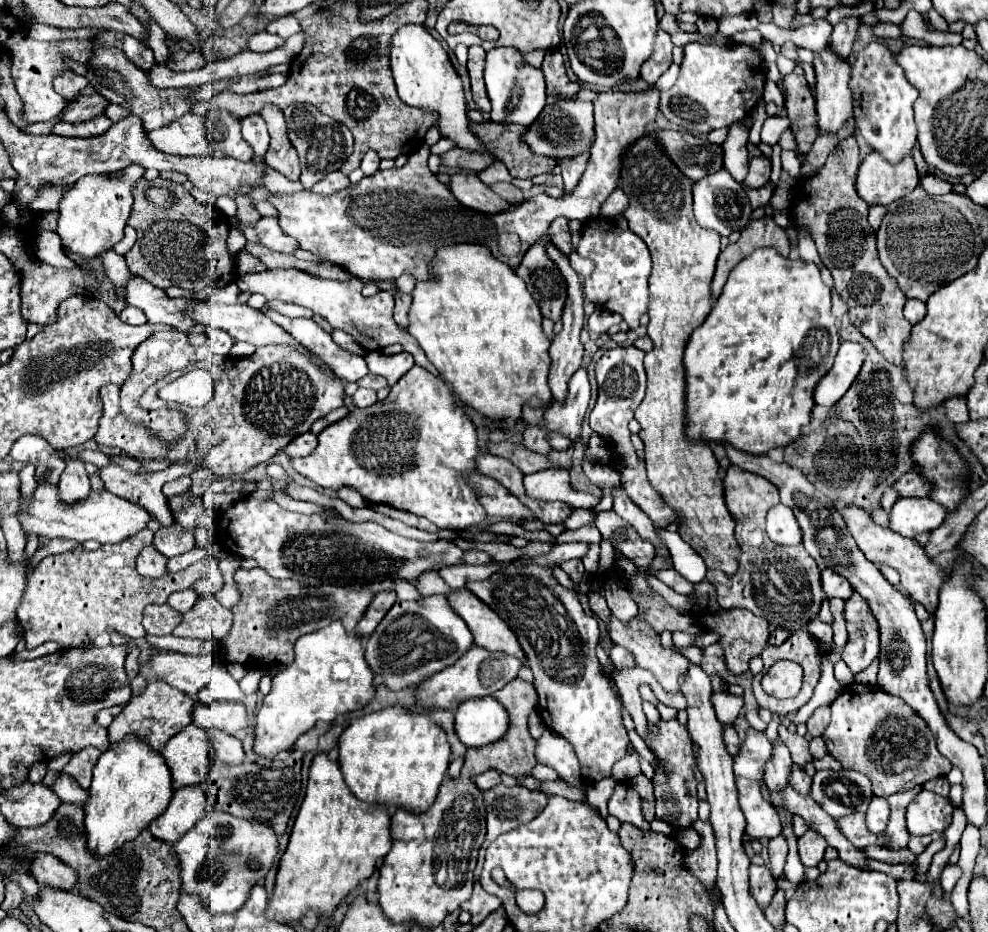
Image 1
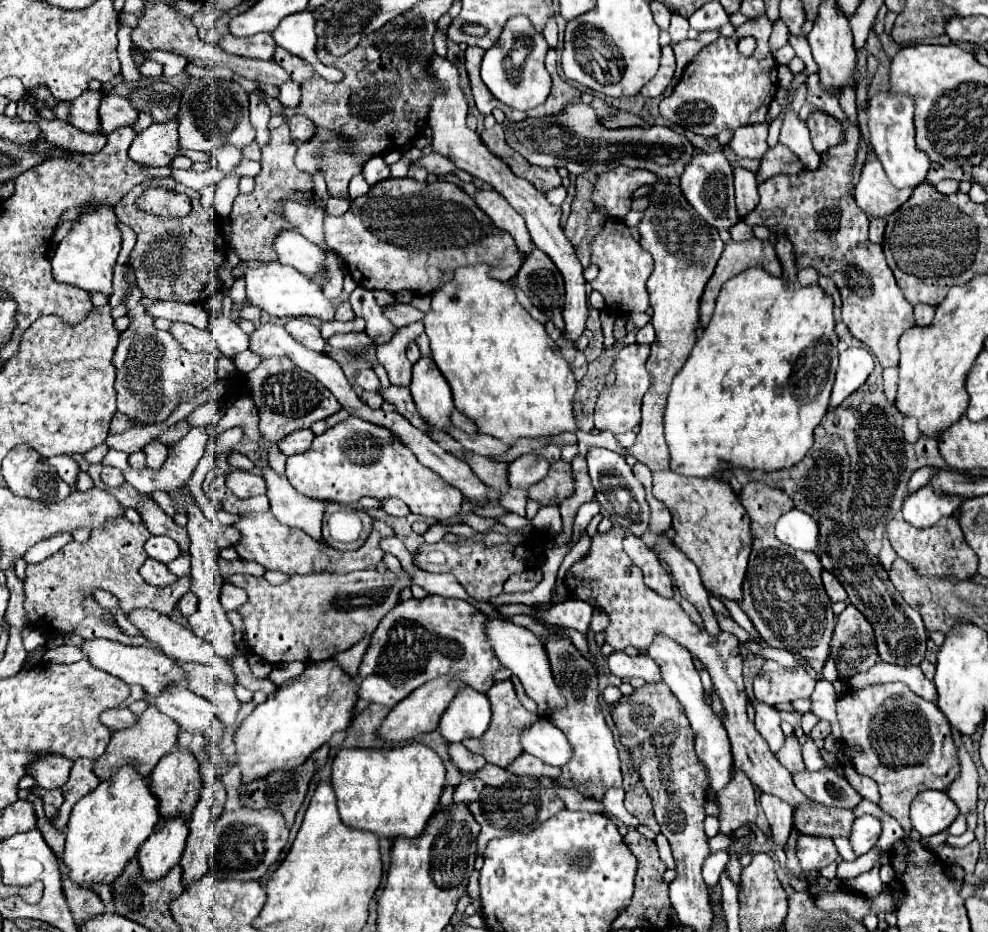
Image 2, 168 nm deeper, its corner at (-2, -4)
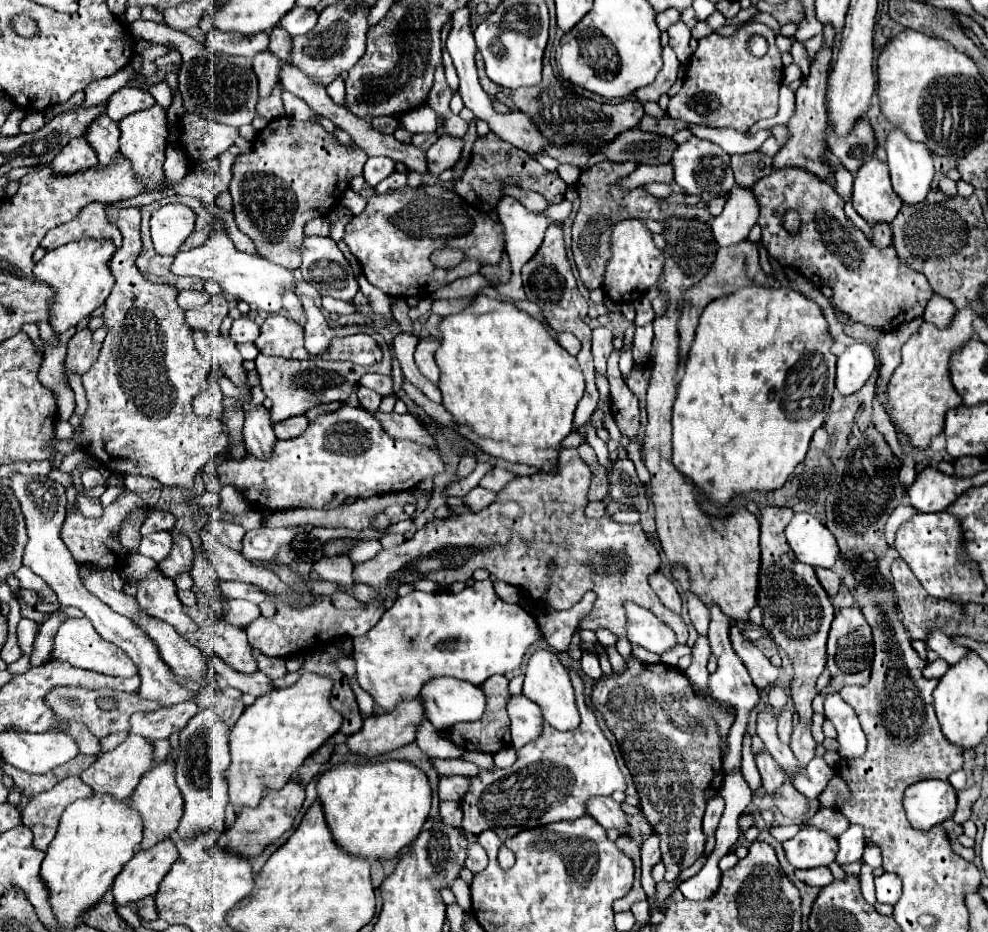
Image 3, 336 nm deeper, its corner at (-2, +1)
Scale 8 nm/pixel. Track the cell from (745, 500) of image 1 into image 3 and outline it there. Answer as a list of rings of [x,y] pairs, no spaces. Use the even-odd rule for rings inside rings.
[[[759,507],[761,513],[761,567],[759,567],[759,591],[757,605],[763,609],[761,627],[769,631],[773,641],[787,651],[793,661],[793,703],[799,713],[799,723],[793,729],[791,749],[801,765],[807,765],[815,757],[815,741],[811,737],[811,701],[815,693],[815,681],[823,673],[827,663],[827,635],[835,617],[829,595],[815,577],[815,569],[795,559],[793,551],[785,543],[783,527],[793,517],[789,507]]]

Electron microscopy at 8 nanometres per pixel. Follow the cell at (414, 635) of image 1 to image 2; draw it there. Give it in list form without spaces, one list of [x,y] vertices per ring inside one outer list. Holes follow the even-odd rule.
[[[425,596],[421,600],[409,598],[409,600],[401,602],[391,612],[387,612],[383,622],[371,636],[369,648],[359,666],[359,678],[361,678],[359,698],[393,708],[397,702],[401,702],[405,696],[409,696],[415,688],[423,686],[429,680],[445,676],[445,674],[457,674],[457,678],[463,678],[463,682],[467,682],[467,686],[473,686],[477,692],[485,694],[489,690],[489,686],[493,684],[495,670],[501,668],[501,662],[497,662],[495,652],[491,650],[491,644],[487,640],[485,622],[487,622],[487,616],[467,600]]]

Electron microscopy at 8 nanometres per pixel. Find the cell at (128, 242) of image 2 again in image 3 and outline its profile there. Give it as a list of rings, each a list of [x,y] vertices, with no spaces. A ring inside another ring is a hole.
[[[93,202],[87,205],[73,221],[51,229],[41,241],[41,247],[51,251],[55,247],[61,247],[63,243],[77,241],[83,237],[107,237],[107,239],[113,239],[117,247],[121,247],[121,241],[123,241],[119,229],[107,217],[105,205]]]

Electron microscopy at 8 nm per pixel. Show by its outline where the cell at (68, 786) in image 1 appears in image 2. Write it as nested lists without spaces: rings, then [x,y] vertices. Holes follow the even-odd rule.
[[[49,754],[49,756],[37,758],[37,762],[31,764],[31,770],[27,774],[33,776],[37,786],[41,788],[61,788],[69,778],[71,766],[73,766],[73,760],[63,758],[61,754]]]

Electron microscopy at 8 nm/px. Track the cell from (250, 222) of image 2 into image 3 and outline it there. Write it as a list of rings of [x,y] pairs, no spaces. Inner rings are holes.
[[[281,117],[259,131],[253,151],[235,159],[229,193],[233,197],[233,215],[261,257],[287,269],[299,267],[299,241],[303,227],[315,217],[325,217],[349,187],[355,175],[361,175],[367,153],[359,147],[345,147],[321,125]]]

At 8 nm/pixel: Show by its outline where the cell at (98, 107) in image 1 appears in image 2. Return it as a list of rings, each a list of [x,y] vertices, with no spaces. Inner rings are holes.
[[[109,94],[101,100],[99,116],[105,132],[117,130],[119,126],[133,126],[137,122],[137,110],[131,106],[131,100],[117,94]]]

